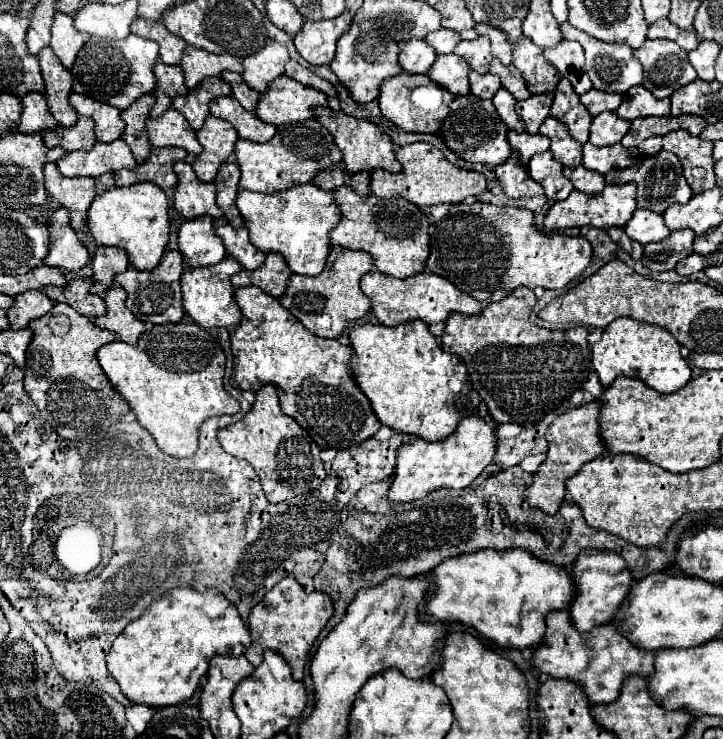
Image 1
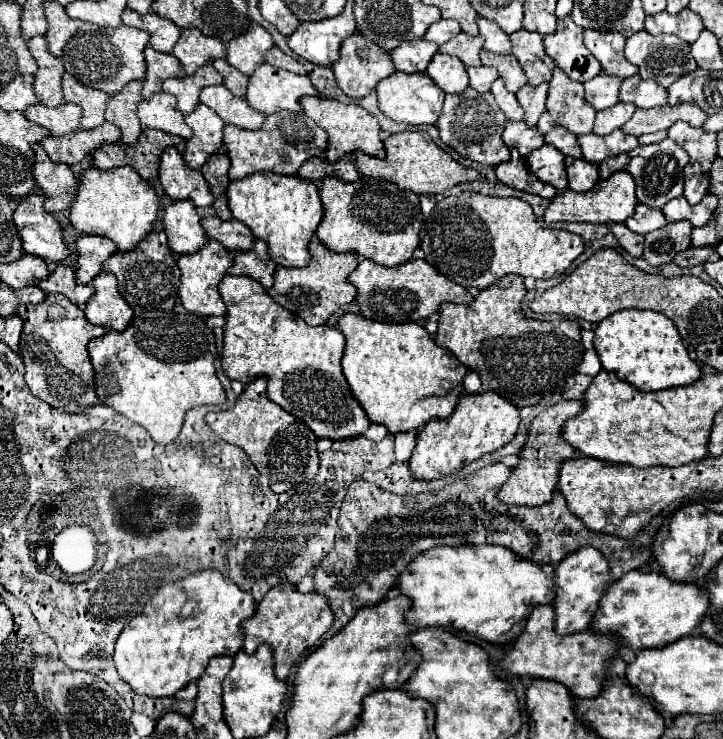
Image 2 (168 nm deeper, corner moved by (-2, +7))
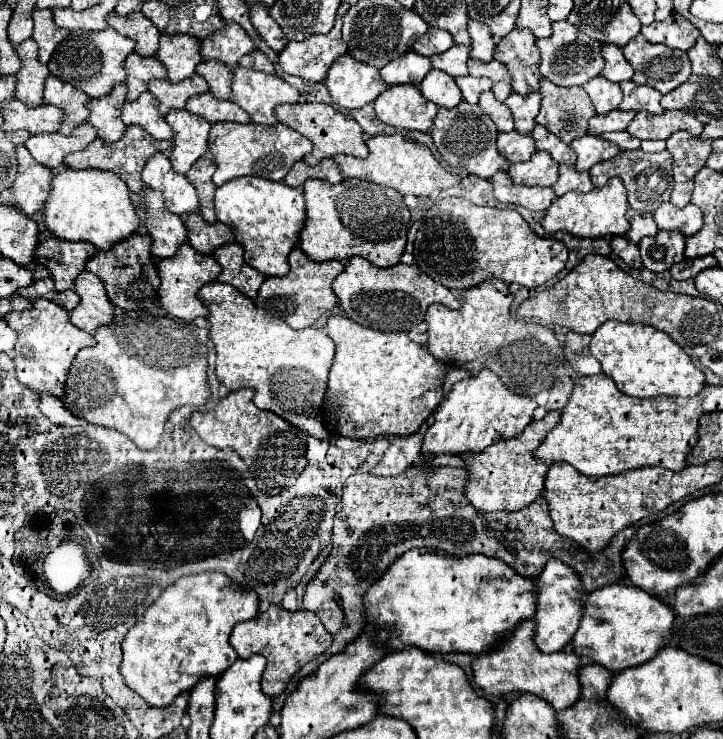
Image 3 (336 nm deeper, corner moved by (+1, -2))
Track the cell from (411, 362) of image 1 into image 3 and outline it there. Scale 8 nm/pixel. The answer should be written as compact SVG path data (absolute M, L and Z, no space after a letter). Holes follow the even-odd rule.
M329 315L325 329L337 347L323 401L323 421L329 425L329 431L337 435L349 435L351 439L375 439L381 435L393 437L417 433L425 419L443 401L441 385L449 367L443 361L435 359L425 347L413 343L407 333L373 331L343 315Z

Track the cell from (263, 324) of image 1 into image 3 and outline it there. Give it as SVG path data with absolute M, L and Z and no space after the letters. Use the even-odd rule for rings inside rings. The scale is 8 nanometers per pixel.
M217 281L203 285L197 297L209 309L207 321L209 321L209 337L215 343L215 351L217 351L217 363L215 363L217 379L229 391L251 387L255 391L253 401L259 409L281 415L283 419L287 419L289 423L293 423L295 427L299 427L301 431L317 439L333 439L335 435L327 431L325 423L321 421L321 403L327 389L327 375L335 357L333 339L317 327L305 327L301 331L295 331L285 321L273 317L269 311L255 307L255 303L249 297L235 293L235 289L231 289L229 285L219 285Z

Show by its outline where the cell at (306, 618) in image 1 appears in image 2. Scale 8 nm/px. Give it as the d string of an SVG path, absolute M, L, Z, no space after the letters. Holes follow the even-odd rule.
M288 580L276 584L258 604L256 614L248 620L244 620L244 652L252 654L260 644L272 644L274 648L274 662L276 662L276 676L280 680L286 680L296 662L306 654L308 648L312 648L324 632L332 626L334 614L330 610L328 598L318 592L302 594L296 590L296 586Z

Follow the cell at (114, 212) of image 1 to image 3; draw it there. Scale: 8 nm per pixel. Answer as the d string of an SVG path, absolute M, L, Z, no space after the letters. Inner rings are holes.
M65 169L53 175L49 197L43 205L43 221L47 229L67 241L87 241L99 251L111 249L119 239L135 233L139 217L135 213L127 185L109 171L73 171Z

